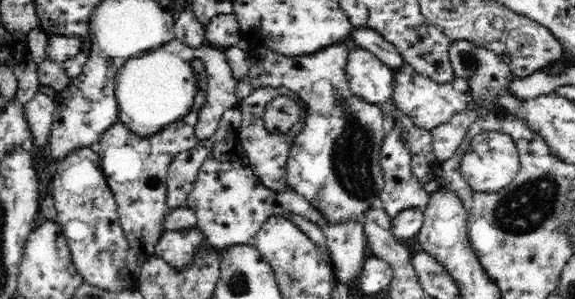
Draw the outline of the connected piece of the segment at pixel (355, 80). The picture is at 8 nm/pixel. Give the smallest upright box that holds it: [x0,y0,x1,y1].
[345,46,395,104]

